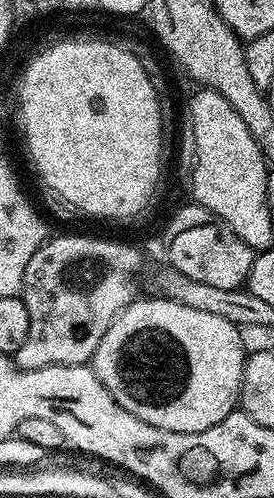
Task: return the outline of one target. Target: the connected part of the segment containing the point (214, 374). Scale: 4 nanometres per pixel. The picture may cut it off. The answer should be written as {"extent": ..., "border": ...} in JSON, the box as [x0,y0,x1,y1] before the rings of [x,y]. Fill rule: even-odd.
{"extent":[91,297,246,433],"border":[[[163,297],[152,298],[156,299],[133,299],[128,308],[112,320],[106,337],[98,341],[98,349],[91,357],[92,372],[126,413],[134,413],[134,417],[158,429],[178,433],[210,429],[210,425],[218,425],[218,421],[237,410],[240,401],[246,362],[241,328],[226,321],[226,317],[202,313],[202,309],[189,309],[187,305],[178,305],[178,301]]]}

